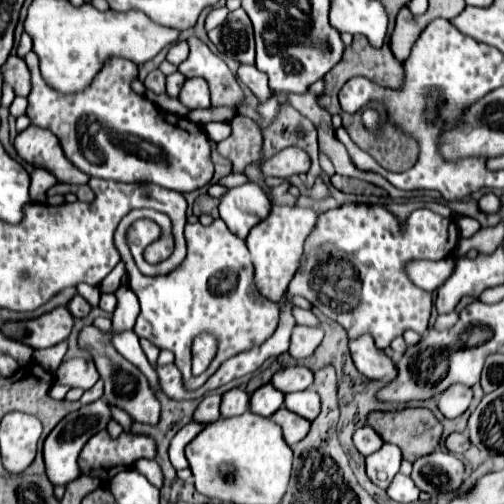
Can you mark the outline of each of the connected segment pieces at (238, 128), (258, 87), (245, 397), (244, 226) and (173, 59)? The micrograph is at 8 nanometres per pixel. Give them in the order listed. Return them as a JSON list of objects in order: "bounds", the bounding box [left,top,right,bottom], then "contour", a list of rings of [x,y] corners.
[{"bounds":[216,115,262,173],"contour":[[[236,115],[232,121],[232,135],[216,145],[218,153],[232,161],[232,171],[242,173],[246,165],[262,159],[262,131],[256,121],[244,115]]]},{"bounds":[238,65,272,101],"contour":[[[240,65],[238,69],[238,79],[252,89],[252,93],[260,99],[260,101],[266,101],[270,99],[272,91],[268,89],[268,77],[266,73],[258,71],[254,65]]]},{"bounds":[220,389,250,417],"contour":[[[232,389],[228,393],[224,393],[222,397],[222,405],[220,405],[220,413],[222,417],[238,417],[242,413],[250,411],[250,395],[242,389]]]},{"bounds":[218,183,270,239],"contour":[[[246,183],[228,189],[220,199],[218,211],[230,231],[240,239],[246,239],[250,229],[270,213],[270,201],[260,185]]]},{"bounds":[166,41,188,65],"contour":[[[178,41],[176,45],[170,47],[170,51],[166,55],[166,61],[170,61],[172,65],[180,65],[186,57],[188,57],[188,43],[186,41]]]}]

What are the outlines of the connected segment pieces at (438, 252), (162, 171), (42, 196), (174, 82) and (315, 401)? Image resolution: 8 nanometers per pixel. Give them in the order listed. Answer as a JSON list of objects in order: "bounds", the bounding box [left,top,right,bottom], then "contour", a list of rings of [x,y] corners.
[{"bounds":[156,203,458,399],"contour":[[[350,203],[350,205],[342,205],[342,207],[336,207],[336,209],[330,209],[326,213],[322,213],[318,217],[318,225],[316,229],[312,231],[312,235],[308,237],[306,241],[306,247],[304,247],[304,257],[302,257],[302,265],[298,269],[298,273],[294,275],[290,287],[288,287],[288,299],[284,303],[284,307],[280,309],[280,323],[274,331],[272,337],[266,339],[266,343],[262,345],[256,345],[244,353],[238,353],[234,357],[230,357],[230,361],[224,361],[220,365],[220,369],[208,379],[208,383],[204,387],[200,387],[196,393],[190,393],[184,389],[182,385],[182,375],[178,373],[178,367],[176,365],[158,365],[156,367],[156,373],[160,377],[160,383],[162,383],[162,391],[170,397],[170,399],[202,399],[206,393],[218,389],[220,385],[226,385],[230,383],[232,379],[238,379],[238,377],[244,377],[248,373],[254,373],[266,359],[270,357],[278,357],[282,353],[288,353],[288,347],[290,347],[290,333],[292,333],[292,327],[296,325],[296,319],[292,315],[292,309],[294,309],[294,303],[292,299],[296,295],[300,297],[308,297],[310,295],[316,295],[318,293],[318,299],[320,299],[320,305],[334,305],[334,321],[338,321],[348,333],[350,339],[362,335],[362,333],[370,333],[378,345],[378,349],[386,349],[390,345],[390,341],[398,335],[402,335],[406,329],[412,329],[420,335],[426,333],[428,329],[428,319],[430,319],[430,313],[432,313],[432,295],[418,289],[410,277],[406,275],[404,267],[406,263],[410,261],[418,261],[418,259],[444,259],[448,257],[456,245],[458,245],[458,225],[456,221],[452,219],[446,219],[426,207],[422,209],[414,209],[408,219],[404,223],[400,223],[400,219],[390,213],[386,207],[380,207],[380,205],[356,205],[356,203]]]},{"bounds":[24,53,212,193],"contour":[[[28,53],[24,61],[32,73],[32,93],[28,97],[26,115],[32,119],[32,125],[50,129],[60,139],[66,157],[80,171],[90,177],[120,183],[154,183],[178,193],[200,189],[212,179],[212,147],[204,129],[194,121],[166,113],[146,97],[136,95],[130,89],[132,77],[138,75],[138,67],[132,61],[110,57],[94,81],[78,93],[60,93],[52,89],[40,75],[40,61],[34,53]]]},{"bounds":[30,169,56,203],"contour":[[[34,169],[32,171],[32,185],[30,185],[30,197],[34,203],[46,203],[47,191],[56,185],[56,177],[44,169]]]},{"bounds":[166,73,186,97],"contour":[[[174,73],[174,75],[166,77],[166,93],[170,97],[178,97],[184,81],[186,81],[186,77],[182,77],[182,73]]]},{"bounds":[284,389,320,421],"contour":[[[312,389],[298,391],[298,393],[288,393],[284,405],[292,413],[296,413],[296,415],[308,419],[308,421],[314,421],[314,417],[318,417],[318,411],[320,411],[320,397]]]}]

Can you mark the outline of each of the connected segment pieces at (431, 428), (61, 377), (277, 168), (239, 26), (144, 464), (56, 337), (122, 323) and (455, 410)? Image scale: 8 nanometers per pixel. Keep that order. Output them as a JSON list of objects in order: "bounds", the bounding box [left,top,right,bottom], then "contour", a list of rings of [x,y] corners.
[{"bounds":[368,409,442,463],"contour":[[[402,409],[390,413],[372,413],[368,417],[368,425],[382,437],[382,441],[398,445],[406,461],[414,463],[416,457],[424,457],[440,447],[442,441],[442,423],[428,409]]]},{"bounds":[54,359,100,390],"contour":[[[70,359],[58,367],[54,377],[56,377],[56,383],[60,385],[88,390],[95,385],[100,375],[92,359]]]},{"bounds":[258,147,310,179],"contour":[[[288,147],[284,151],[280,151],[278,155],[274,155],[272,159],[266,159],[264,163],[258,165],[258,169],[266,175],[266,177],[280,177],[280,179],[288,179],[290,175],[300,175],[306,173],[310,169],[310,159],[302,149],[296,147]]]},{"bounds":[208,9,254,63],"contour":[[[242,9],[232,11],[222,27],[208,33],[216,49],[240,63],[254,63],[254,35],[252,23]]]},{"bounds":[136,459,162,487],"contour":[[[140,459],[140,461],[136,461],[136,471],[138,473],[142,473],[154,487],[162,487],[162,471],[160,471],[160,467],[158,467],[158,463],[156,461],[152,461],[152,459]]]},{"bounds":[2,307,74,349],"contour":[[[56,307],[54,311],[34,321],[4,323],[2,333],[30,345],[32,349],[48,349],[68,339],[72,327],[74,327],[72,313],[66,307]]]},{"bounds":[112,285,138,331],"contour":[[[122,285],[118,291],[116,291],[116,299],[118,299],[118,305],[116,305],[116,311],[112,315],[112,325],[116,331],[124,331],[124,329],[132,329],[134,327],[134,321],[138,317],[138,299],[136,295],[132,293],[130,287]]]},{"bounds":[438,385,472,419],"contour":[[[452,385],[438,397],[438,407],[444,417],[456,419],[460,417],[472,403],[472,389],[464,385]]]}]

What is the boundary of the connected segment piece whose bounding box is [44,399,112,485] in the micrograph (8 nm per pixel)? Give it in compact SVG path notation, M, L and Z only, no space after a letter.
M98 399L90 405L84 405L80 411L66 415L54 429L52 433L46 437L44 441L44 463L46 463L46 473L50 477L50 481L54 485L66 485L74 479L80 477L80 465L78 465L78 457L82 447L86 445L86 441L108 427L108 423L112 421L112 411L110 405L104 399Z

